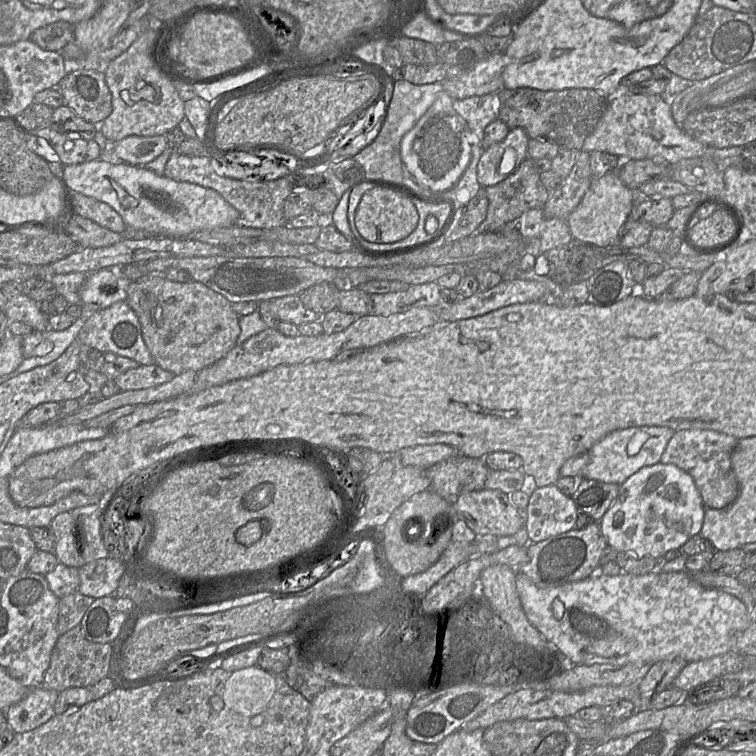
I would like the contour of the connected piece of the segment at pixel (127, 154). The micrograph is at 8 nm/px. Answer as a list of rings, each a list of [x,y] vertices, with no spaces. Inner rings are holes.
[[[132,135],[114,143],[114,153],[123,163],[143,166],[159,157],[168,147],[165,135]]]

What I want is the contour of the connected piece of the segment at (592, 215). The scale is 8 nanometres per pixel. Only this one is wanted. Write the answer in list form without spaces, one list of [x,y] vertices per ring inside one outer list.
[[[617,170],[594,178],[578,207],[567,218],[574,240],[598,247],[616,247],[620,231],[630,216],[635,191],[625,186]]]

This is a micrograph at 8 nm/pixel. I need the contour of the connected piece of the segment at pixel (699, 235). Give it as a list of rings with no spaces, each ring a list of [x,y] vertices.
[[[722,210],[700,219],[689,230],[689,240],[699,247],[713,247],[728,242],[735,233],[730,215]]]

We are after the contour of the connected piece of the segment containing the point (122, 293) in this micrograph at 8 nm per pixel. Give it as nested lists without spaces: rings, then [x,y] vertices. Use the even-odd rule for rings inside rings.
[[[100,269],[87,276],[80,290],[85,314],[92,314],[119,301],[126,301],[131,281],[119,276],[116,269]]]

